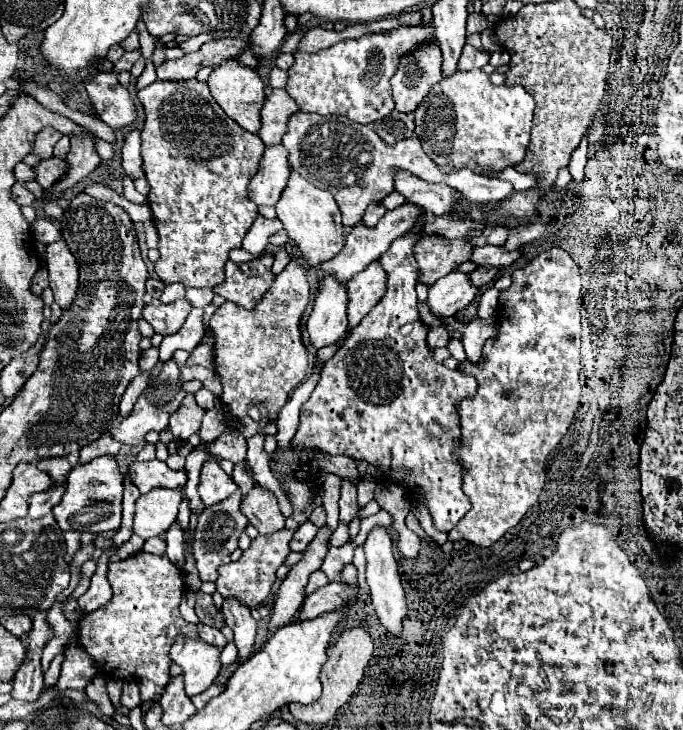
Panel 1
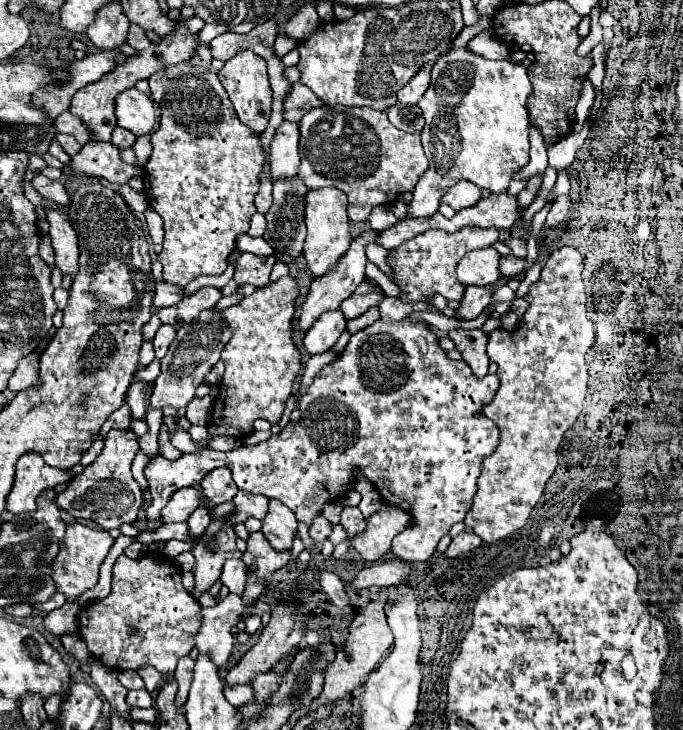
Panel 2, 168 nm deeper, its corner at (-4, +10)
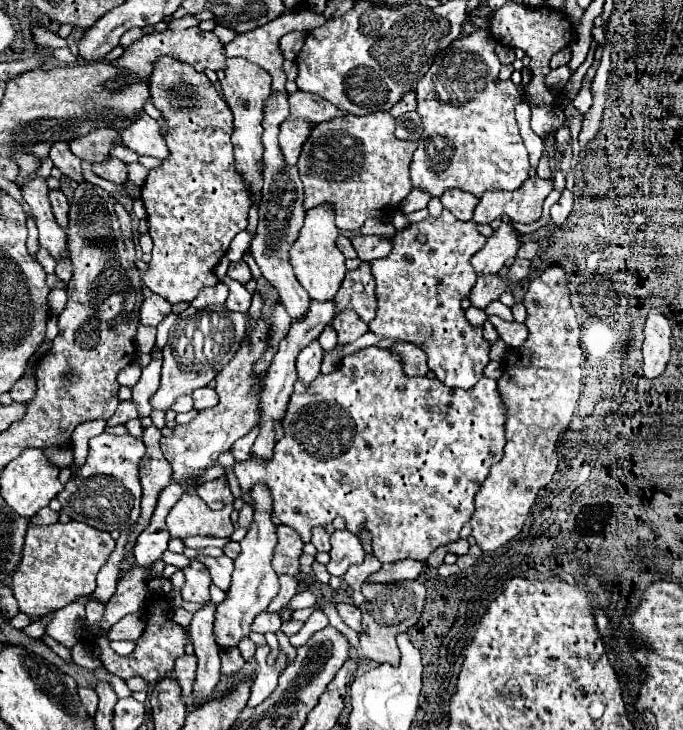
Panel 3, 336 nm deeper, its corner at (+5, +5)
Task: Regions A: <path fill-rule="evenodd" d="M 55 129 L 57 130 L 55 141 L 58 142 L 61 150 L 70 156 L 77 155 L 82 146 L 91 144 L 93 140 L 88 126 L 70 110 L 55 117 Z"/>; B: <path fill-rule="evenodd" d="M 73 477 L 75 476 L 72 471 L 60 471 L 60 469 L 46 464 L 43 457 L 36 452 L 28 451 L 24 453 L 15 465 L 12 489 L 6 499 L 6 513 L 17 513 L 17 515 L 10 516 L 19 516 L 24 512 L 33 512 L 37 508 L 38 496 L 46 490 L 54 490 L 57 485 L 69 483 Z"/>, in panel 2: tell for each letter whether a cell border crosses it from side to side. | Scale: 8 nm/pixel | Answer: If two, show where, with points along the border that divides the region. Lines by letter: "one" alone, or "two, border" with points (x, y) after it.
A: two, border (57, 132), (69, 134), (81, 146)
B: one

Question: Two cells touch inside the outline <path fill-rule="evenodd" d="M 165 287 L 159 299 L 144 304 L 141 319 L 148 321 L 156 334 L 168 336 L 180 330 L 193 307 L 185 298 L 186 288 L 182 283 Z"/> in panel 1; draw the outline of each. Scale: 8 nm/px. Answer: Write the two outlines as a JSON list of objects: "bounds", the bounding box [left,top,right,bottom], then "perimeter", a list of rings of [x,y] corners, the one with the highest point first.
[{"bounds":[159,283,186,303],"perimeter":[[[171,283],[165,285],[165,289],[162,293],[162,296],[159,297],[159,301],[164,303],[174,303],[178,299],[185,299],[186,288],[182,283]]]},{"bounds":[141,298,192,336],"perimeter":[[[186,298],[164,304],[159,299],[152,299],[144,304],[141,319],[148,321],[156,334],[168,336],[180,330],[192,309]]]}]

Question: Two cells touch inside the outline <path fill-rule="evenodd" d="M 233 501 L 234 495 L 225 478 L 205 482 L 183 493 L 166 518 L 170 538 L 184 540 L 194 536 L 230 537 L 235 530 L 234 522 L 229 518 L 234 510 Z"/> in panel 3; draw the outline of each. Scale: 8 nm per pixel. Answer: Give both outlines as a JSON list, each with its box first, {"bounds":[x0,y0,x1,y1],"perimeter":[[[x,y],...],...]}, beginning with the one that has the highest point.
[{"bounds":[194,479,234,510],"perimeter":[[[216,479],[205,482],[194,488],[197,496],[209,506],[210,510],[222,510],[224,506],[233,505],[234,495],[226,483],[226,479]]]},{"bounds":[166,489,234,540],"perimeter":[[[195,489],[183,493],[171,508],[166,526],[170,538],[181,540],[194,536],[230,537],[234,530],[231,522],[233,505],[227,505],[222,510],[213,511],[197,496]]]}]

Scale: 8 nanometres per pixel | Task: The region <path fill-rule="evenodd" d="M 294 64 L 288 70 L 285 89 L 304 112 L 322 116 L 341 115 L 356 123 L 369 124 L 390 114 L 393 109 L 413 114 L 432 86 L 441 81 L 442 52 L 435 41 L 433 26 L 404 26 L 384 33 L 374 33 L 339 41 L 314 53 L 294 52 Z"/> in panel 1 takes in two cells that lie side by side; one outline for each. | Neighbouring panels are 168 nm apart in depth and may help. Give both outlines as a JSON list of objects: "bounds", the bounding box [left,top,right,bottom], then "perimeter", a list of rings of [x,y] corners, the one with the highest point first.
[{"bounds":[285,26,435,124],"perimeter":[[[404,26],[384,33],[374,33],[339,41],[331,47],[314,53],[294,52],[294,64],[288,70],[285,89],[304,112],[322,116],[341,115],[356,123],[369,124],[382,119],[395,109],[390,78],[394,75],[400,56],[412,51],[418,42],[435,40],[433,26]]]},{"bounds":[390,40,442,114],"perimeter":[[[435,40],[428,42],[418,42],[412,51],[402,54],[398,66],[392,78],[390,78],[393,101],[397,111],[406,114],[413,114],[415,109],[420,106],[425,95],[428,95],[432,86],[441,81],[441,61],[442,52]]]}]

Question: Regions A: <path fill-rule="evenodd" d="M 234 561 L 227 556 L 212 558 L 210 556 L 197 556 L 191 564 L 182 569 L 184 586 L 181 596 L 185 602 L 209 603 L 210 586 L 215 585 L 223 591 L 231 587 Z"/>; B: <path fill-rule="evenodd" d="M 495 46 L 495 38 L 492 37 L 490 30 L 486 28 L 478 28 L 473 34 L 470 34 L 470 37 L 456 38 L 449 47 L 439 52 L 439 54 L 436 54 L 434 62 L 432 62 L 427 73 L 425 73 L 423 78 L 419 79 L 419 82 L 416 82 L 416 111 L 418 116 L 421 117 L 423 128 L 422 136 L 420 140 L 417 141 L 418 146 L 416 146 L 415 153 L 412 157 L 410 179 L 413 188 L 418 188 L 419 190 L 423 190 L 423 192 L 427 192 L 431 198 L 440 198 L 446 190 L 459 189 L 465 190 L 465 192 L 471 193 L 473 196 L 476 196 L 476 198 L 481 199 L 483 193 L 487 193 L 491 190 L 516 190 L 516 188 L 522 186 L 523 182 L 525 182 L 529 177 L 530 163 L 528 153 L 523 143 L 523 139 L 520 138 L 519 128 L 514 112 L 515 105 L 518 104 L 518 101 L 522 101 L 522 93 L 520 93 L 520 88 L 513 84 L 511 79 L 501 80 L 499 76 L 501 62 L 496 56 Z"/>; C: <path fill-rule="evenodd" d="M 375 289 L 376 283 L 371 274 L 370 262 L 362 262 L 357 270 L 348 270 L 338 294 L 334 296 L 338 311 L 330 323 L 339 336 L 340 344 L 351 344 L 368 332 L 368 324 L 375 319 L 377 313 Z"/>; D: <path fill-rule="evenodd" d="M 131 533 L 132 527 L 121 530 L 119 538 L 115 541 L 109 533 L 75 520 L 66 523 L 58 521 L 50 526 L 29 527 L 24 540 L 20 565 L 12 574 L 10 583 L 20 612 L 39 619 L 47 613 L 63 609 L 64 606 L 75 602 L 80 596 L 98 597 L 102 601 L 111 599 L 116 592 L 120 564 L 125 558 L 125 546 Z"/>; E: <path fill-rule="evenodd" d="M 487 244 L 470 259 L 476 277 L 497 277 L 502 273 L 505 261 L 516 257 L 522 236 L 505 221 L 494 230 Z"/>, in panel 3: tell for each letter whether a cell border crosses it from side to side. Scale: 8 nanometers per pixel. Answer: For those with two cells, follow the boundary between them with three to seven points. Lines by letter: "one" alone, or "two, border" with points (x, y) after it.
A: two, border (195, 559), (198, 559), (208, 569), (212, 584)
B: one
C: two, border (338, 310), (340, 308), (351, 308), (367, 324)
D: two, border (116, 541), (112, 552), (96, 574), (95, 587), (90, 595)
E: one

